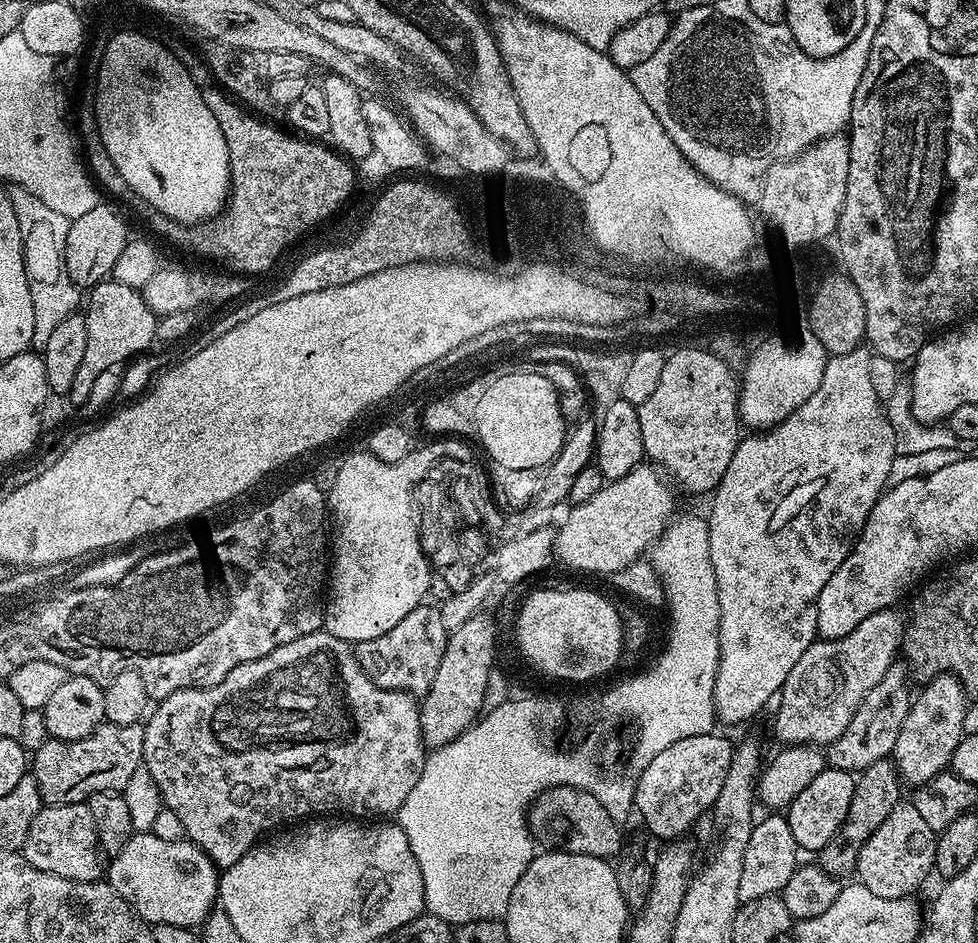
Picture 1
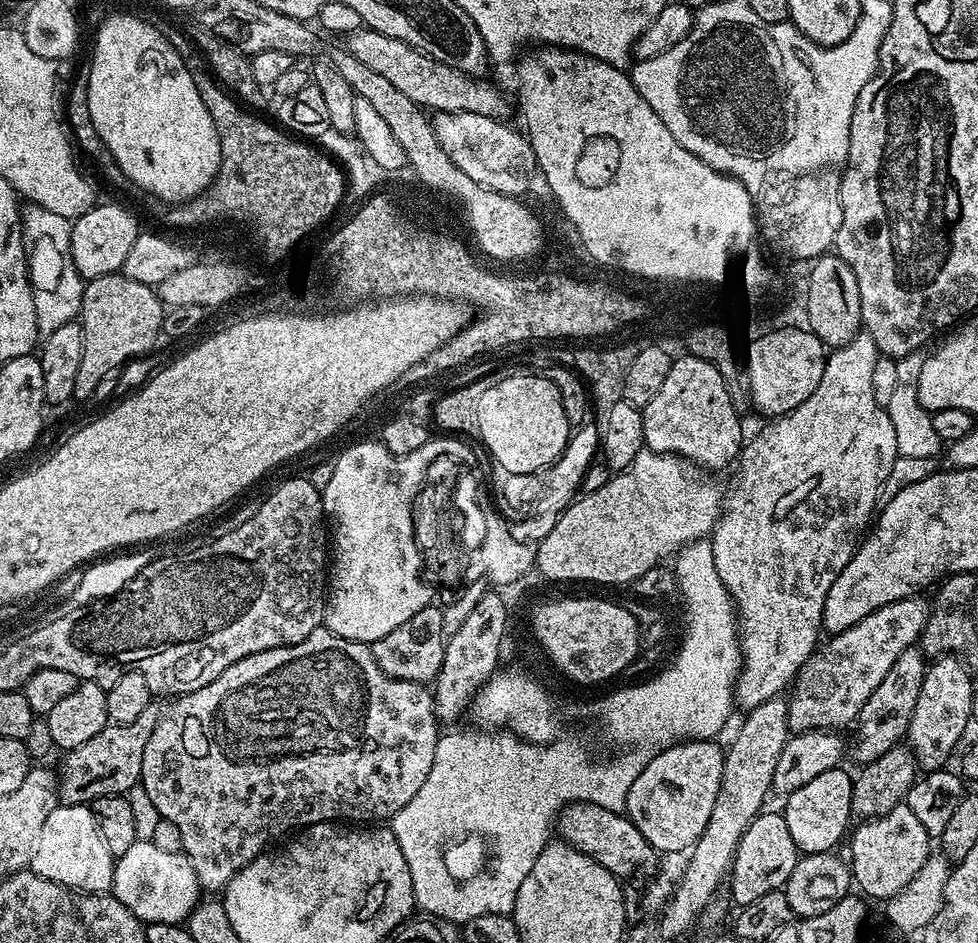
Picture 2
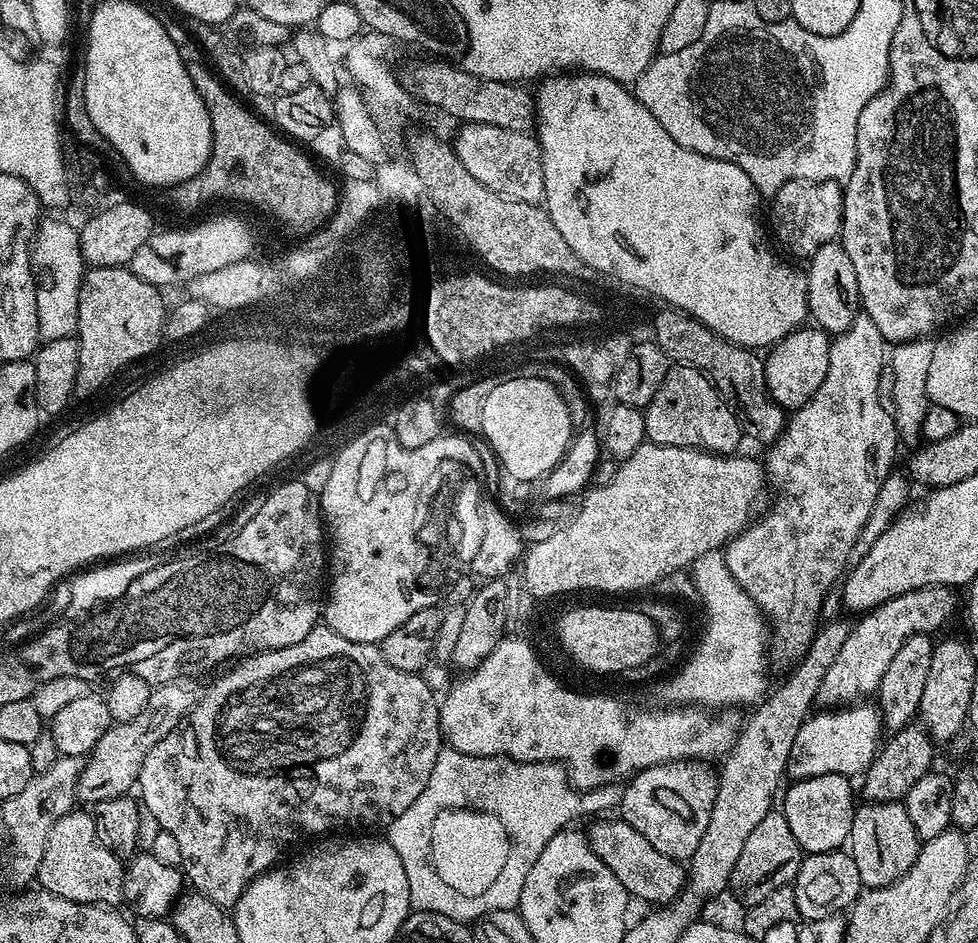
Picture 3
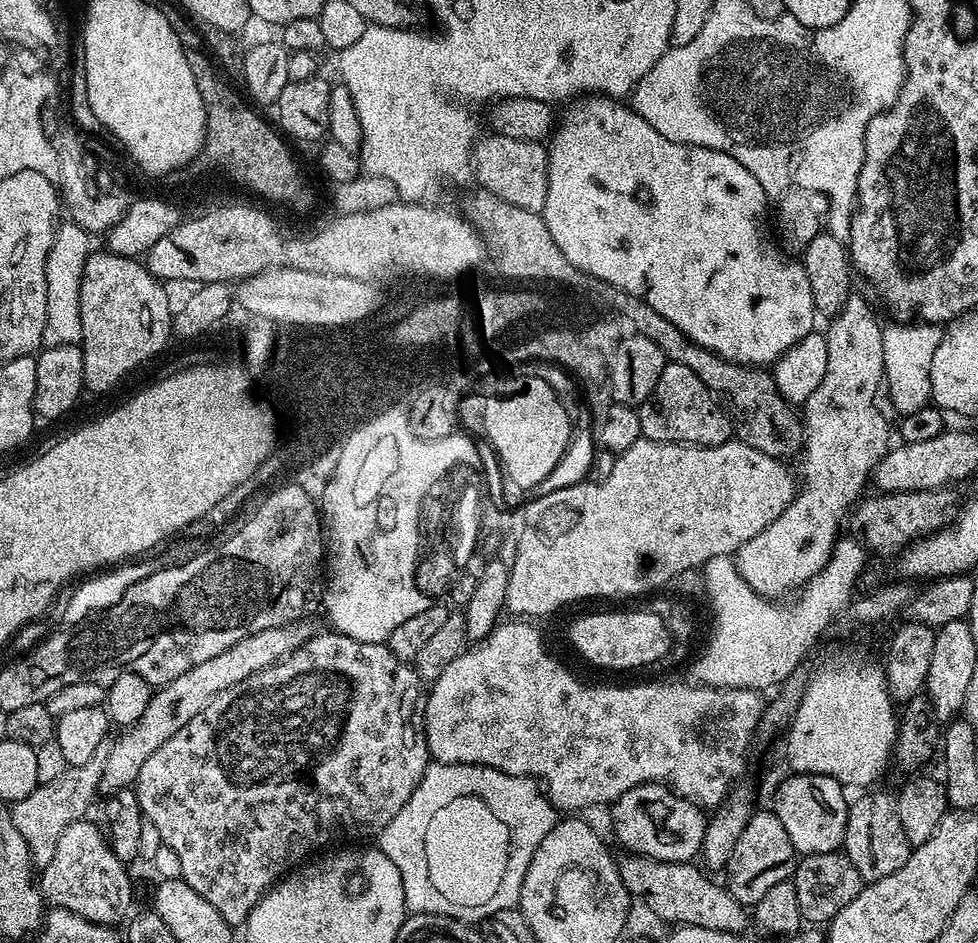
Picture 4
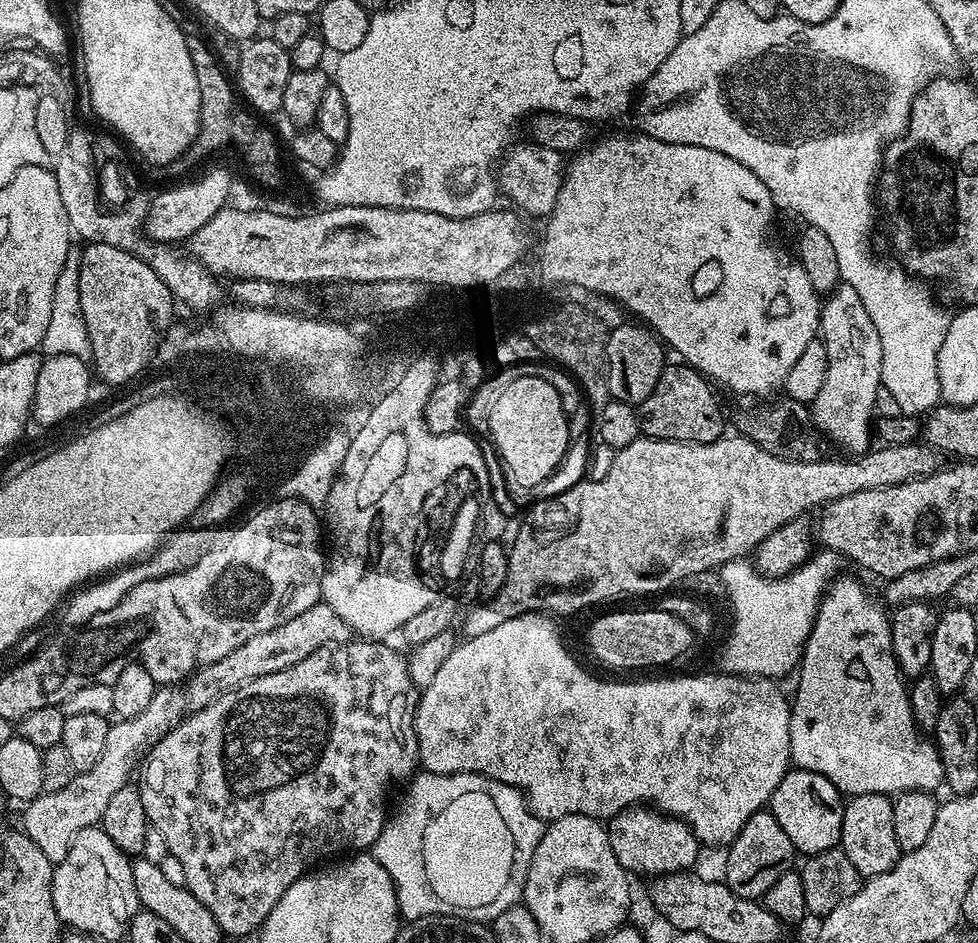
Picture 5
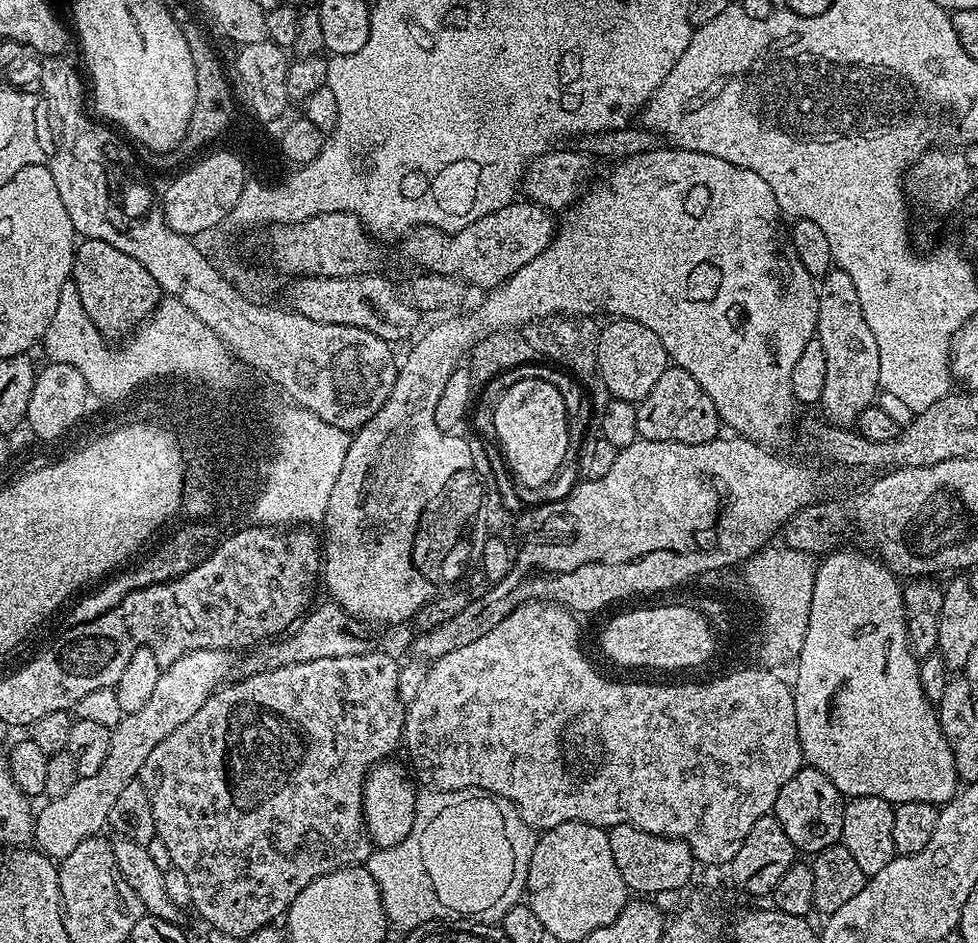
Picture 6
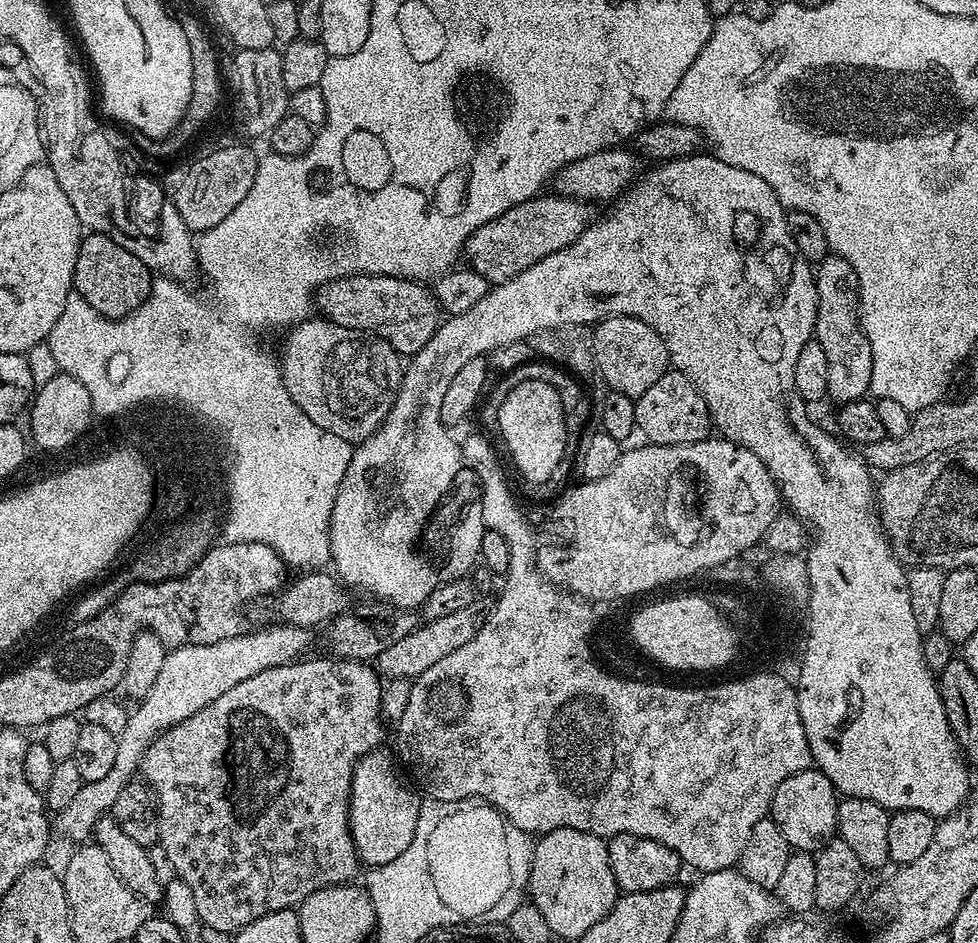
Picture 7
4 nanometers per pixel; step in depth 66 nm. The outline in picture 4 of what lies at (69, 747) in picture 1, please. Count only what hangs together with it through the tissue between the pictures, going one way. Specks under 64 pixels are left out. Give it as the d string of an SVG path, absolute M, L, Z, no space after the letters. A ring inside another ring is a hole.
M311 619L295 620L282 626L274 626L270 630L262 630L258 634L250 634L230 650L222 650L222 654L214 654L214 658L209 658L206 662L198 662L186 674L178 674L169 684L157 687L150 698L150 706L146 706L146 714L136 724L125 727L124 732L116 741L111 741L106 752L104 762L104 773L100 779L100 787L105 793L111 794L120 788L135 785L138 774L142 770L142 765L166 738L174 738L190 718L195 718L197 714L202 714L206 706L222 690L230 690L238 682L250 678L250 674L258 674L258 670L266 670L274 666L278 661L285 660L287 656L292 656L294 650L298 650L310 637L316 635L317 625L312 625Z

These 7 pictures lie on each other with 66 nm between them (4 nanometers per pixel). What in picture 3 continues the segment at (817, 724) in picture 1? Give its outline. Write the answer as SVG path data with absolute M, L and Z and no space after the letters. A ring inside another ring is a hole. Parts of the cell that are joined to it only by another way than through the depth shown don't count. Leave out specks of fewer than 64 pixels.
M944 584L922 586L918 590L910 590L898 598L894 598L890 602L879 604L871 612L861 615L853 623L849 637L842 645L842 650L831 663L826 676L822 678L821 685L818 686L815 703L820 706L848 706L853 702L860 702L868 698L871 692L873 695L880 687L882 674L886 674L886 666L890 666L894 654L898 654L898 650L902 650L902 642L906 642L906 638L910 638L919 632L936 634L936 631L955 614L956 594L953 589L947 588Z

